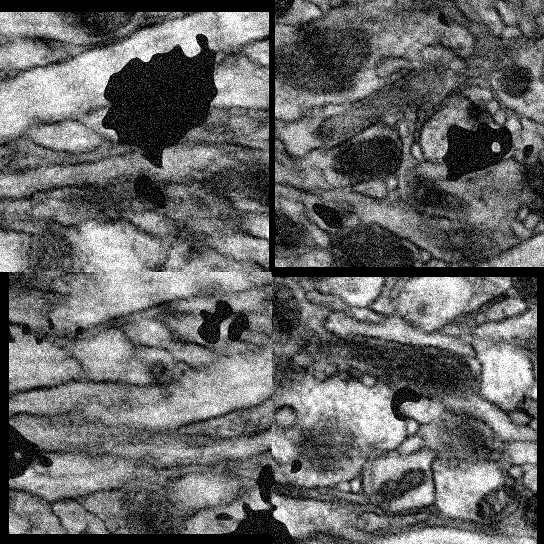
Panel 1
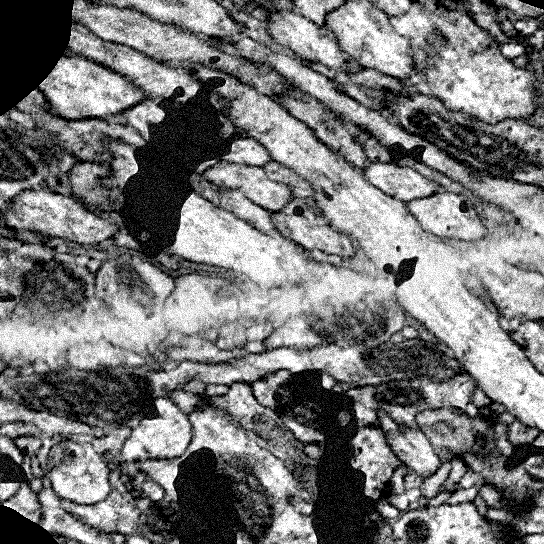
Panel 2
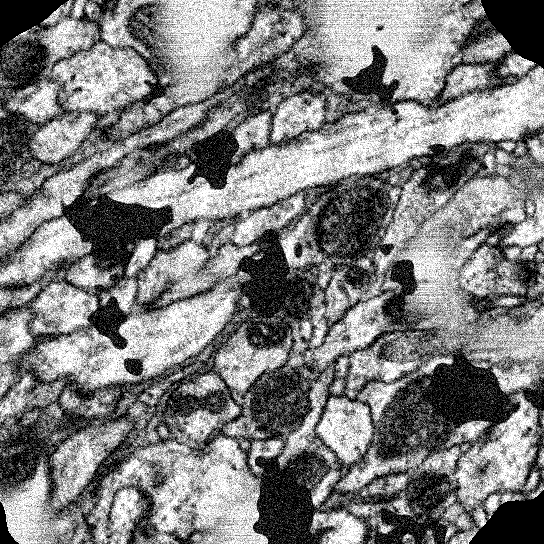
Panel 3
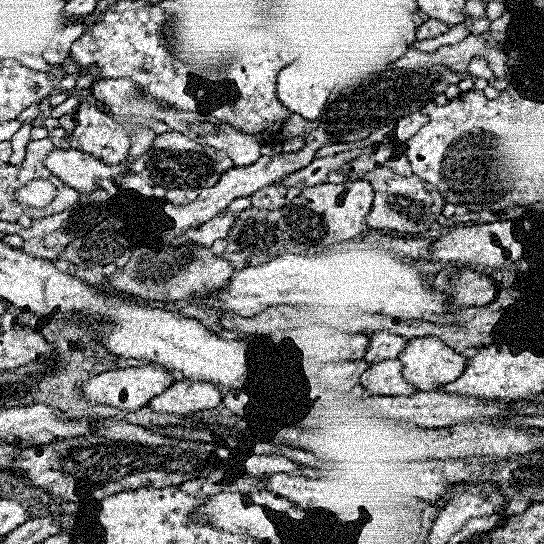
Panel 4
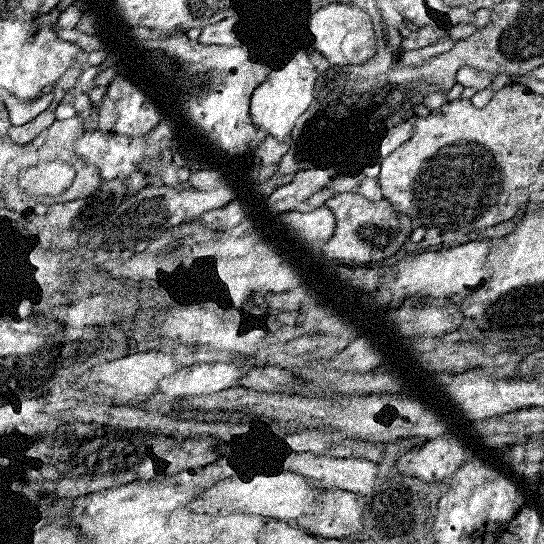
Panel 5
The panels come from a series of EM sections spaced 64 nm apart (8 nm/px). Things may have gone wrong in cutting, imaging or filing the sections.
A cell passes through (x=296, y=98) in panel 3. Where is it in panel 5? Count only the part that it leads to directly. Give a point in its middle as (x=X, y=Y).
(x=133, y=377)

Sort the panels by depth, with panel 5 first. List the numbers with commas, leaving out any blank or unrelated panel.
5, 4, 2, 1, 3

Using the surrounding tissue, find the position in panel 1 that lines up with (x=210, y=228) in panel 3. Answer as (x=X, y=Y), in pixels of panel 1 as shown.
(x=257, y=333)

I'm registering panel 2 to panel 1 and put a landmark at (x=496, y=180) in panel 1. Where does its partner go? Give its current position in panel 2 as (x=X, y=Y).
(x=434, y=433)

